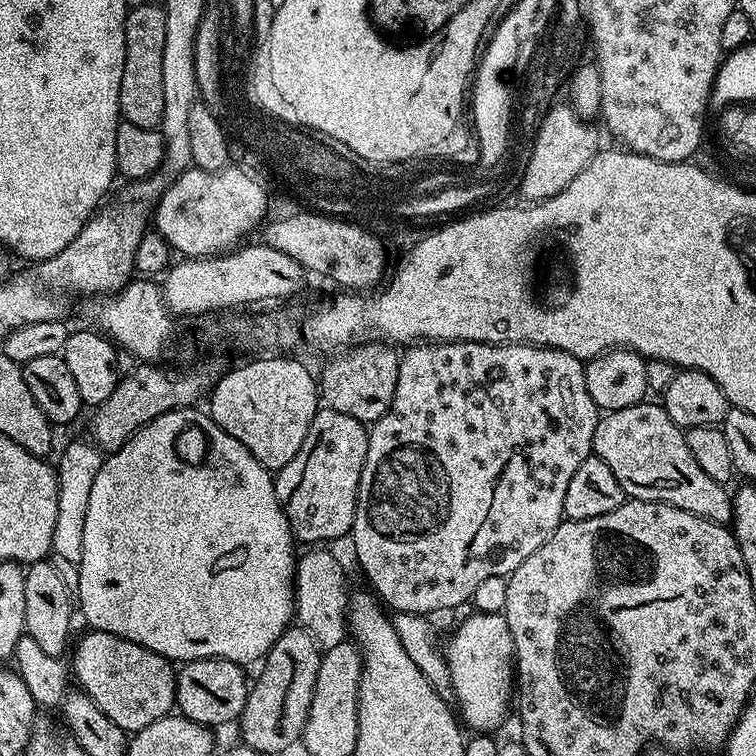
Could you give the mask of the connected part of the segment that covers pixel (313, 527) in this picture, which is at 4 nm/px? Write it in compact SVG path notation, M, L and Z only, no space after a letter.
M317 407L298 454L275 473L276 497L284 507L293 537L301 545L324 546L327 540L345 539L351 533L362 466L366 466L368 434L369 429L358 418Z

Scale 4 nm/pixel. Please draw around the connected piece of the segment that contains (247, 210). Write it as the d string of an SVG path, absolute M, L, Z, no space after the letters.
M189 166L175 177L176 180L165 187L160 201L154 205L154 231L167 242L171 251L184 258L197 256L215 256L225 250L237 247L245 238L257 231L265 223L268 212L268 196L264 188L255 180L251 171L237 166L225 166L219 172L207 172L195 166Z

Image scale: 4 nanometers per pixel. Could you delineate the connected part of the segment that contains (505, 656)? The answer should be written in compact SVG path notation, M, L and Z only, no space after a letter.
M473 611L473 616L468 616L452 632L448 645L443 645L442 655L448 664L452 675L452 691L455 703L460 703L458 716L465 725L468 724L480 734L495 733L495 728L504 720L508 712L508 703L514 700L514 638L510 634L510 626L506 618L498 612Z

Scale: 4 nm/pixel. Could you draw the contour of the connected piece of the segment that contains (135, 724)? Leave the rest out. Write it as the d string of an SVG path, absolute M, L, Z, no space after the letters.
M96 629L87 631L77 646L75 643L73 654L72 674L73 677L75 674L78 680L77 685L125 733L140 732L158 718L169 715L173 711L176 701L176 672L173 663L164 656L155 654L152 650L146 650L145 647L138 646L137 643L123 639L121 636Z

